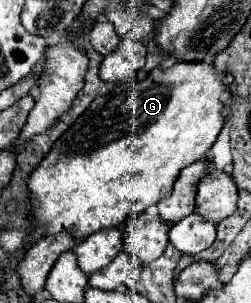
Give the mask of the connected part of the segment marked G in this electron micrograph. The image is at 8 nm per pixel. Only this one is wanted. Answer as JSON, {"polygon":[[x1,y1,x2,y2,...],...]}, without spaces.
{"polygon":[[176,62,168,70,154,68,142,82,134,82,132,86,128,86,124,90,124,94,122,94,122,88,116,88,110,94,96,98,96,102,92,102,92,106,68,128,68,132,62,134,62,138,52,146,52,150,46,154,46,158,40,162,40,166,28,178,28,188,34,194,34,198,40,202,40,206,34,210,34,216,36,216,38,224,44,224,44,222,48,224,46,234,58,234,60,230,74,230,76,238,86,238,86,236,90,236,90,234,94,234,98,230,116,228,116,226,124,224,124,220,142,214,148,206,158,204,162,198,172,194,172,186,174,186,174,182,178,178,178,172,184,166,190,166,192,162,198,162,198,160,206,158,206,152,212,148,212,144,216,142,220,130,224,128,224,106,226,104,220,100,220,96,230,94,230,86,224,84,226,76,228,76,226,72,220,72,214,64,208,64,208,62]]}

